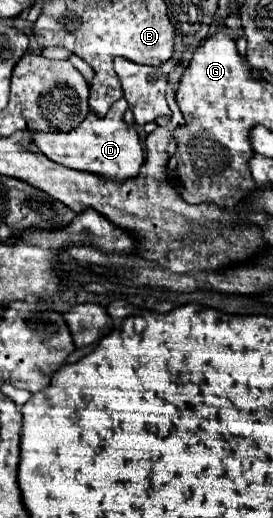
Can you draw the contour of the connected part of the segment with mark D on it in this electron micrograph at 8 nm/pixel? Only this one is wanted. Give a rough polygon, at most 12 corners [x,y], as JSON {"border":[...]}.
{"border":[[122,97],[72,133],[32,133],[48,159],[122,183],[144,151]]}

